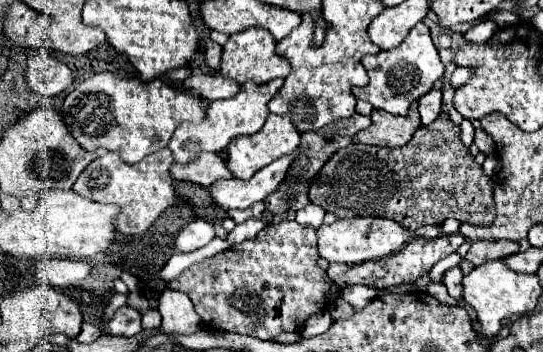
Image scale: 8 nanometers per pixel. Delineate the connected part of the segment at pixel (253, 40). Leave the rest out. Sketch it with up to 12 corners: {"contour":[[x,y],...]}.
{"contour":[[263,27],[229,35],[219,73],[237,83],[285,79],[289,61]]}

